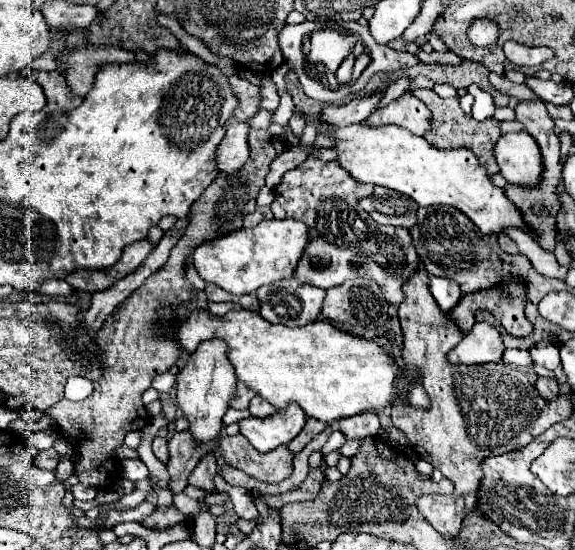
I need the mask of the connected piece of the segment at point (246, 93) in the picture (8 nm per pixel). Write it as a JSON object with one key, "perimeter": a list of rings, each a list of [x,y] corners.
{"perimeter":[[[237,73],[229,75],[229,85],[231,85],[235,97],[239,99],[239,105],[233,111],[233,119],[235,121],[251,119],[259,111],[259,87],[249,83],[247,79],[239,77]]]}

